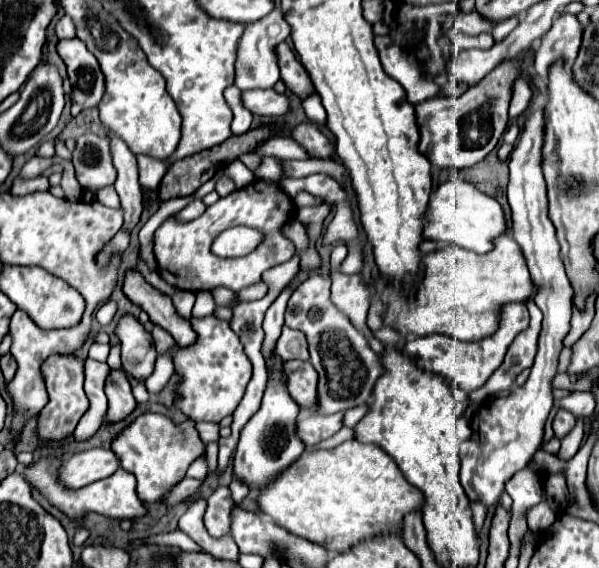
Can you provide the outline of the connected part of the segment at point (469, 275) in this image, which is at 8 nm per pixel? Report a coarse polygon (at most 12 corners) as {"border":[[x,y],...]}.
{"border":[[521,246],[427,254],[413,298],[377,282],[385,322],[467,342],[539,290]]}

